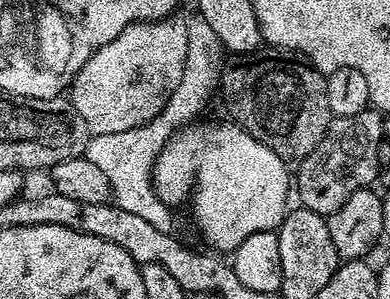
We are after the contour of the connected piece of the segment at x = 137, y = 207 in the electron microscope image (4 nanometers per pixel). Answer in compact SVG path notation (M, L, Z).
M192 16L186 21L186 63L178 86L170 94L167 104L152 120L134 129L112 134L91 135L84 153L92 164L97 165L106 180L110 181L113 203L147 221L160 232L171 234L175 229L173 211L157 196L152 184L153 165L162 148L176 131L194 122L211 94L219 87L220 72L224 63L224 49L214 28L204 18Z

